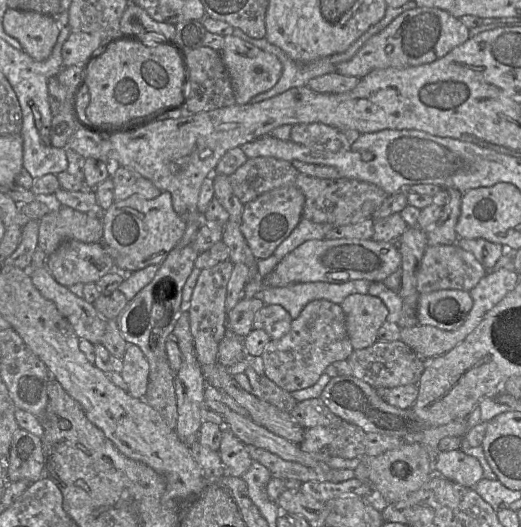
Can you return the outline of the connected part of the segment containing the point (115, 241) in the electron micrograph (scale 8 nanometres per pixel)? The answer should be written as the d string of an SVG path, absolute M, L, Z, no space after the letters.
M163 191L157 198L132 195L114 204L103 215L103 240L110 247L115 270L129 274L149 265L160 265L176 247L186 231L186 221L173 208L172 195Z

